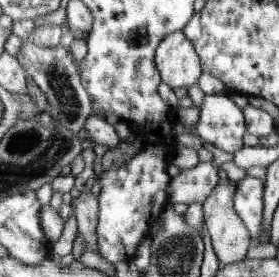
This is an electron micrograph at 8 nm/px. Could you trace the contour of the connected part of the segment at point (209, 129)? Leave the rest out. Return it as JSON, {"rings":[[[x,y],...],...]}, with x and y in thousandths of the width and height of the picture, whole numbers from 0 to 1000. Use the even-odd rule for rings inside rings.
{"rings":[[[824,332],[742,339],[703,448],[710,487],[810,549],[839,549],[878,523],[878,408],[835,368]]]}

